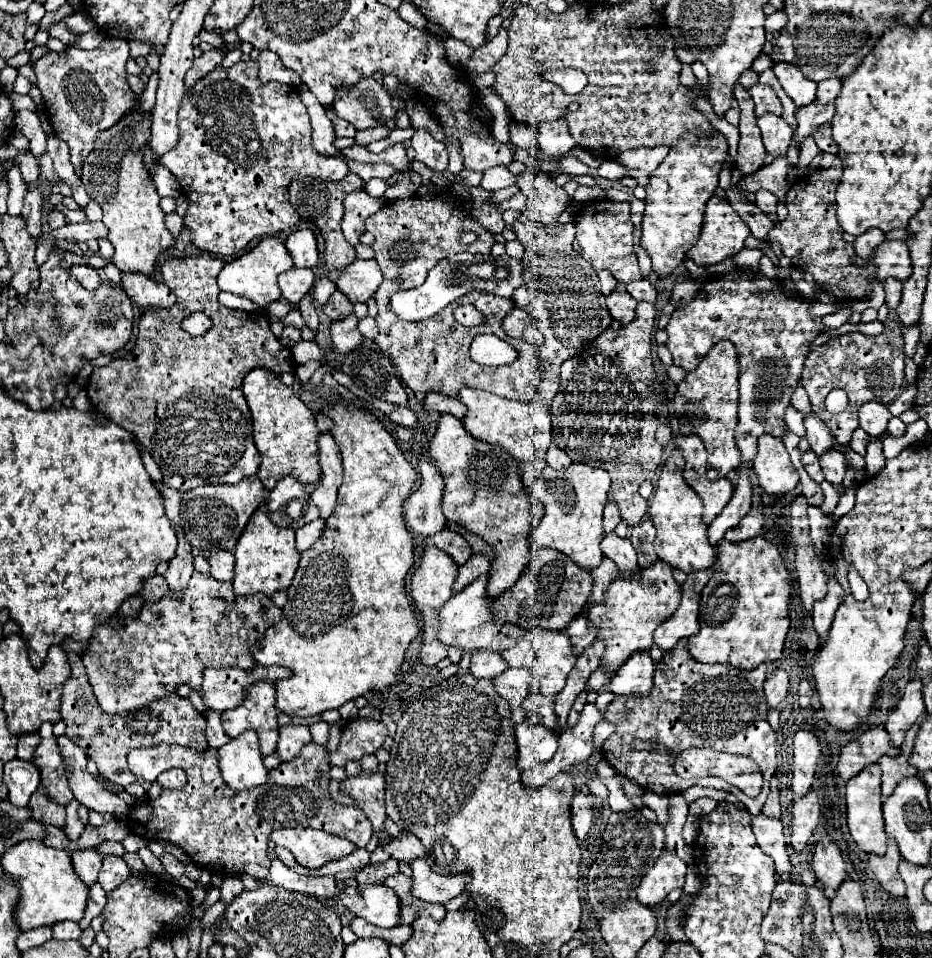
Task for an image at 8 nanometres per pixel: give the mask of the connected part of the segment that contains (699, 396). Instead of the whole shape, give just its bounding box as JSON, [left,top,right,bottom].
[670,341,742,479]

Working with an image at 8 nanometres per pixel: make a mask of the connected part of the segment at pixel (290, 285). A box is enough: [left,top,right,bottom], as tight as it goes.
[278,269,314,305]

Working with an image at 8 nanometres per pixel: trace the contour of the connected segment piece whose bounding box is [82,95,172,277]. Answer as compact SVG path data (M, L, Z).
M136 95L136 109L126 113L118 125L98 133L94 149L88 153L82 167L82 183L90 199L104 209L104 225L110 229L110 243L116 253L112 263L120 271L140 271L152 277L156 257L172 245L172 233L168 231L160 209L160 197L150 173L144 169L142 153L150 141L150 113L140 109L142 95Z

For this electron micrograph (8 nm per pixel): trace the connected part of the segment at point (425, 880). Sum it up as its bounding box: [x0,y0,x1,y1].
[412,859,470,903]

